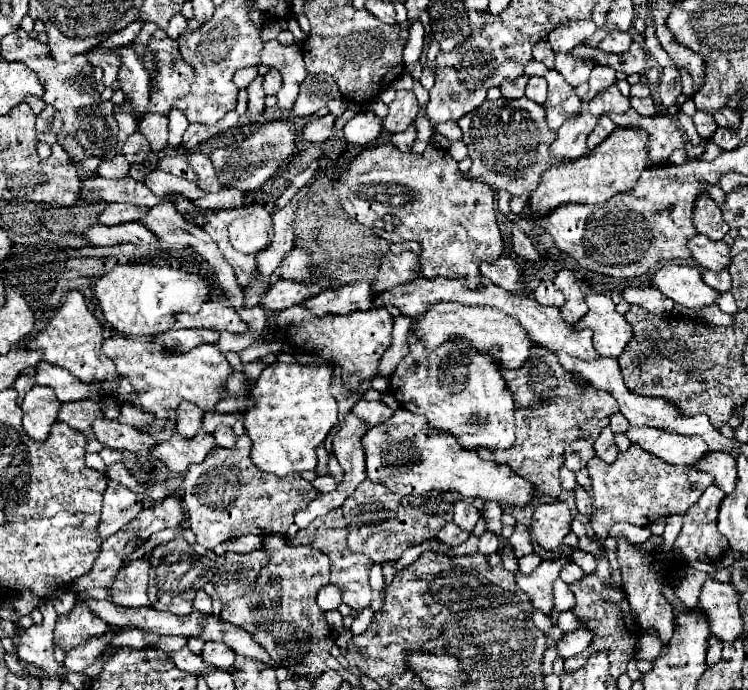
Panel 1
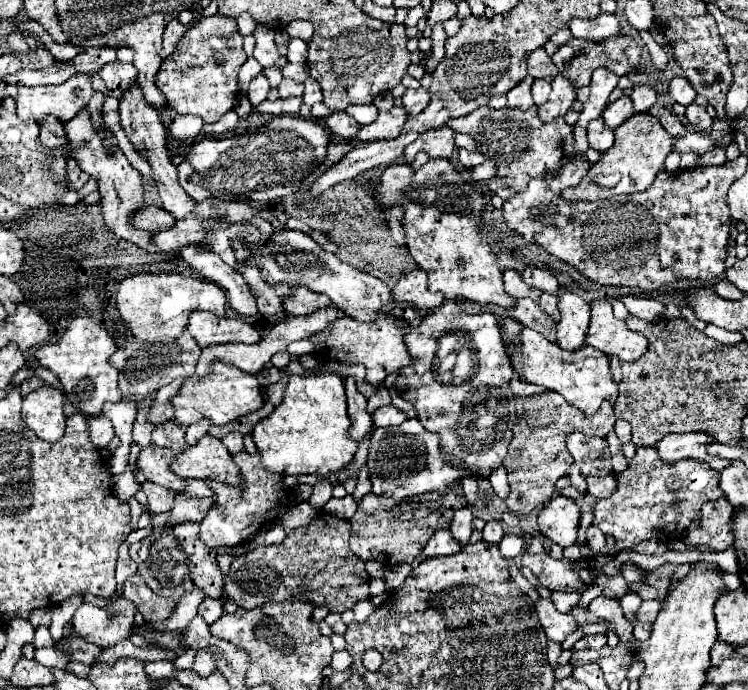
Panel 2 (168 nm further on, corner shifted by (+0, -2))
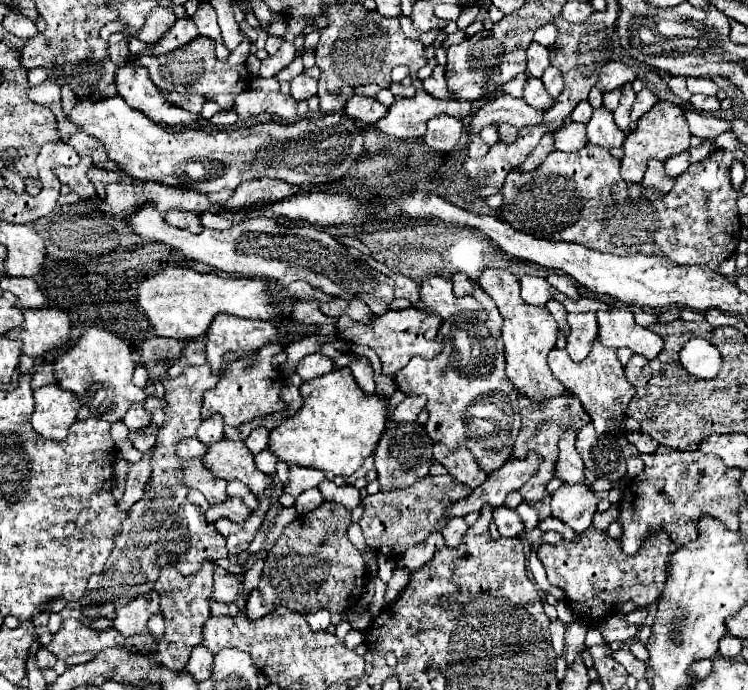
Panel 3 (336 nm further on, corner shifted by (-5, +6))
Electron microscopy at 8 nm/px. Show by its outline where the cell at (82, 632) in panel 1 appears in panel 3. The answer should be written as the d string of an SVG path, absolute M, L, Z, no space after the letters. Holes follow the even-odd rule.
M150 590L148 594L140 594L134 600L130 600L126 606L118 606L114 610L112 626L122 636L134 636L146 630L146 622L152 614L158 614L158 592Z

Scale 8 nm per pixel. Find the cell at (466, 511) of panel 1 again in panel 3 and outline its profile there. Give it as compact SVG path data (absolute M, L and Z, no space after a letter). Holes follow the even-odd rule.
M454 516L454 518L446 524L446 528L442 530L442 536L446 538L446 546L456 546L456 544L460 544L462 536L466 534L466 530L468 530L468 524L466 524L464 516Z

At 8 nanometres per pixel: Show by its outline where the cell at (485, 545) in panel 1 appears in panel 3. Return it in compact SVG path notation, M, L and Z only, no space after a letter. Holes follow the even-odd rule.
M498 506L494 508L494 522L498 526L498 532L500 536L506 536L506 538L514 538L514 536L520 536L522 530L524 530L524 524L522 520L518 518L518 514L506 506Z

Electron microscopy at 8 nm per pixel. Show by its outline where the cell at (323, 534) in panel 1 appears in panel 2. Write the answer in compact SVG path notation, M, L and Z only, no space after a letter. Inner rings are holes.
M321 514L313 524L307 524L305 528L295 528L293 532L287 532L285 542L277 546L259 546L251 550L245 556L239 556L231 562L229 574L223 578L227 598L233 598L239 608L253 610L267 602L281 602L281 600L309 600L313 606L327 606L329 612L345 612L351 610L359 600L369 598L369 574L365 570L365 562L357 556L353 556L349 548L349 534L351 524L349 520Z

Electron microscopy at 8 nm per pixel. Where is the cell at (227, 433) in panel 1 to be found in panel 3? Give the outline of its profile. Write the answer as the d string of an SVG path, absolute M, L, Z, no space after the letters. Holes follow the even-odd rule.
M262 426L260 428L254 428L250 432L250 436L244 440L246 448L250 448L252 454L258 454L260 450L264 450L268 446L268 434L270 434L268 428L262 428Z

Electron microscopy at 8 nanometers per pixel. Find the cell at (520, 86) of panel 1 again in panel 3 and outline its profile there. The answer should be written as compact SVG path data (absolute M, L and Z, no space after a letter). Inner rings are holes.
M528 76L526 84L524 84L524 96L522 96L532 108L536 110L548 110L552 106L552 98L548 96L546 88L542 88L542 80Z

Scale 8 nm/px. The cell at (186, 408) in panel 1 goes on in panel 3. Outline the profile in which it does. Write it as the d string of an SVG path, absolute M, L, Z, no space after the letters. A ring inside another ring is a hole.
M212 414L210 418L202 420L198 432L196 432L196 438L204 444L212 444L214 440L220 440L224 436L224 422L222 422L222 416L218 414Z

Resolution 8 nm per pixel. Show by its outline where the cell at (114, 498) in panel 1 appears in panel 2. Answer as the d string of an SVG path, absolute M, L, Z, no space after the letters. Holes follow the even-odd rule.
M129 464L123 474L113 476L113 484L115 484L115 494L117 494L121 500L125 500L125 502L127 502L131 496L135 496L137 488L139 488L139 484L137 484L137 480L135 480L135 474L131 472Z

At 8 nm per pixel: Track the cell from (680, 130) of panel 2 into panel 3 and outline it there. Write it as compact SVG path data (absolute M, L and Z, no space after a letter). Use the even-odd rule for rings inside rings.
M686 110L684 118L690 126L692 136L698 136L698 138L710 138L710 136L716 138L718 134L722 134L730 128L728 120L716 118L714 114L702 114L702 112L696 112L696 110Z

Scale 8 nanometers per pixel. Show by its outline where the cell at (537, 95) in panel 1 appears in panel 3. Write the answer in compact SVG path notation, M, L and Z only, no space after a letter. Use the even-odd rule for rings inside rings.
M554 66L546 68L546 72L542 74L542 82L544 82L544 86L546 86L546 90L552 98L560 96L560 92L564 88L564 82L562 82L562 76L560 76L558 68L554 68Z

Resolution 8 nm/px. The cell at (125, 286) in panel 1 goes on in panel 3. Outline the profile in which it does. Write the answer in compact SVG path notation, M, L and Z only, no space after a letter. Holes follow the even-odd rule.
M170 266L166 270L142 280L138 286L138 302L144 308L157 336L168 336L168 338L178 338L178 340L202 336L206 332L206 328L210 326L210 320L218 312L228 312L232 316L252 318L252 320L270 320L276 316L276 310L272 306L274 298L268 294L264 280L258 280L258 278L222 278L216 274L200 274L196 270L182 270L178 266Z

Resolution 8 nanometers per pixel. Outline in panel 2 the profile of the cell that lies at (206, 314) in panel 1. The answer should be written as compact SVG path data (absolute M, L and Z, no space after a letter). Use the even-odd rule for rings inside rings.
M195 310L189 318L187 328L201 348L211 344L227 344L227 342L245 342L257 344L261 340L259 330L241 318L217 318L213 312Z

